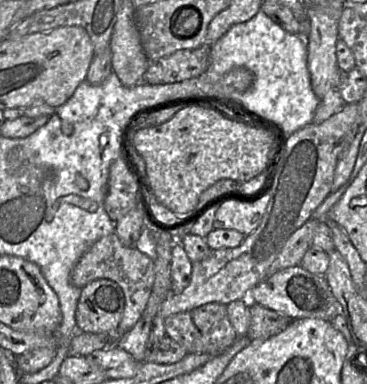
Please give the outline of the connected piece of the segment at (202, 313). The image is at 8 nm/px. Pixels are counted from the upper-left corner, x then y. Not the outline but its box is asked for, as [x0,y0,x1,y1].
[190,302,238,353]

